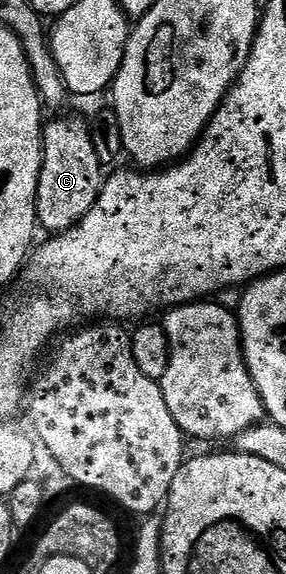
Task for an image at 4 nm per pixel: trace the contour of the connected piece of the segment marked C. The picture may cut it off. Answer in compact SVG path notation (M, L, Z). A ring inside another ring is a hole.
M55 119L43 129L43 164L37 181L35 217L47 233L62 233L73 229L87 216L89 209L103 192L105 169L93 153L91 128L79 119Z

